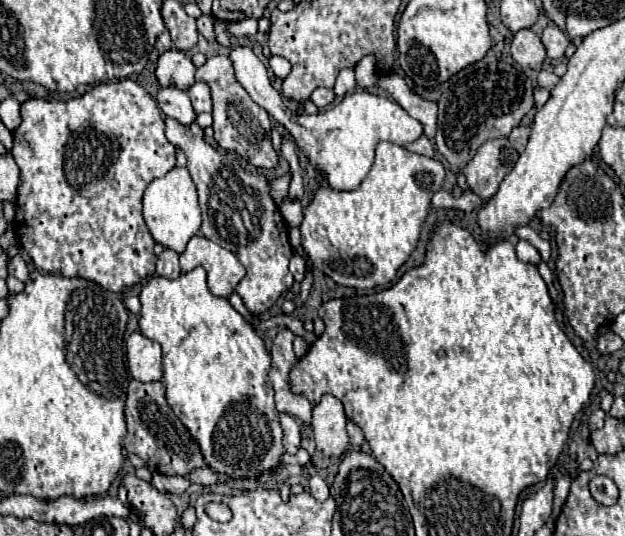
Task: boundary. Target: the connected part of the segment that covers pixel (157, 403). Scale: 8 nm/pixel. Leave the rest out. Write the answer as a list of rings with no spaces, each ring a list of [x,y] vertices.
[[[131,381],[127,391],[125,403],[125,417],[127,417],[127,435],[123,439],[123,447],[129,453],[139,455],[149,467],[157,469],[163,475],[187,475],[195,467],[205,467],[201,449],[189,437],[185,425],[175,417],[165,401],[165,385],[161,381],[141,383]]]

